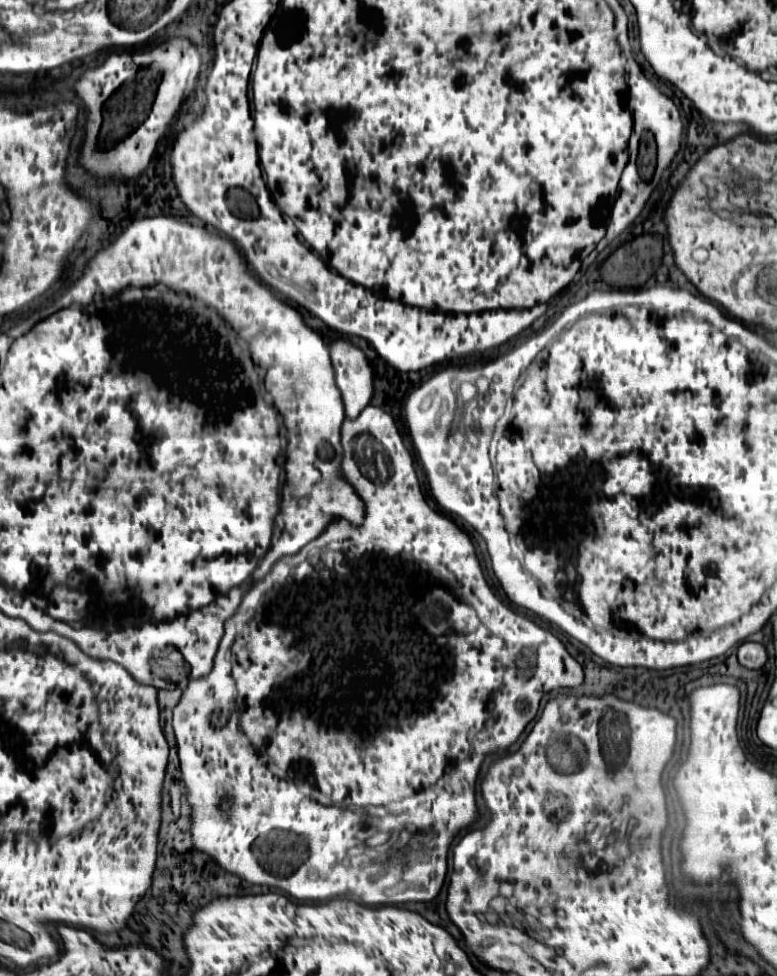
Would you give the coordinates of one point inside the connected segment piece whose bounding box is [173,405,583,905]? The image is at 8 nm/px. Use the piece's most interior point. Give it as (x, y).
(418, 694)

